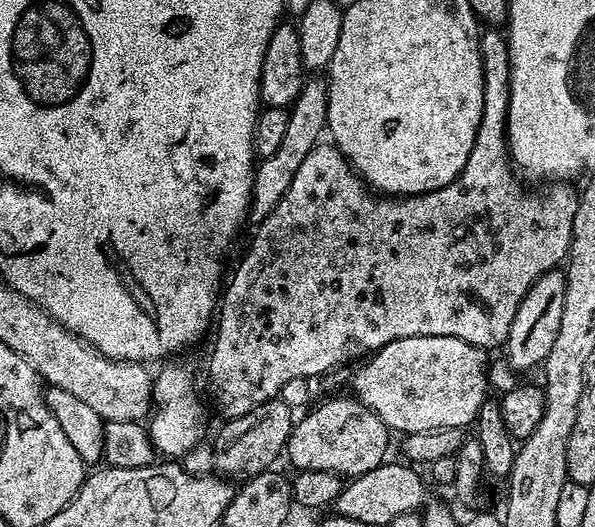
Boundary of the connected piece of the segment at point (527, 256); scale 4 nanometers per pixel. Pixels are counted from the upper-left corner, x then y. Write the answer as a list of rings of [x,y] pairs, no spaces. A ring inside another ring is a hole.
[[[497,27],[486,28],[479,39],[479,55],[483,63],[483,119],[479,119],[479,131],[475,147],[471,147],[471,155],[467,159],[467,167],[463,167],[461,174],[447,187],[412,195],[378,195],[362,181],[360,173],[332,143],[318,143],[307,155],[307,159],[303,159],[299,171],[295,171],[295,179],[291,179],[291,187],[287,187],[283,199],[275,203],[275,211],[271,211],[271,215],[267,215],[256,226],[257,234],[254,235],[245,258],[238,263],[233,278],[230,281],[228,278],[219,297],[219,312],[215,317],[217,338],[213,341],[213,354],[209,357],[209,389],[213,392],[213,401],[222,413],[222,418],[247,415],[260,404],[267,404],[280,394],[284,385],[291,383],[291,379],[317,379],[320,373],[325,373],[328,369],[335,368],[340,361],[347,360],[353,348],[376,351],[395,339],[447,335],[463,339],[486,351],[500,350],[509,337],[511,323],[515,323],[515,311],[523,295],[527,295],[530,287],[544,273],[558,268],[568,258],[569,245],[573,242],[578,194],[575,189],[573,193],[574,186],[569,183],[546,184],[542,193],[528,193],[524,184],[517,185],[518,178],[509,160],[505,139],[511,79],[506,34]]]

